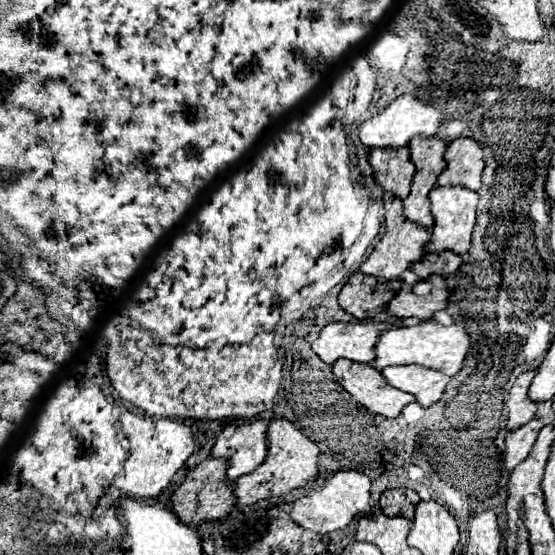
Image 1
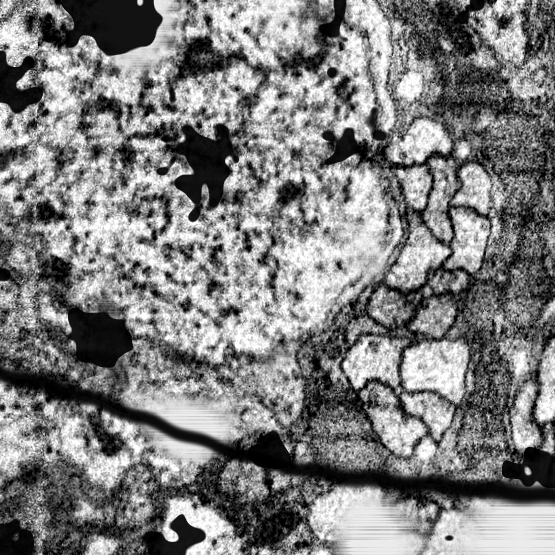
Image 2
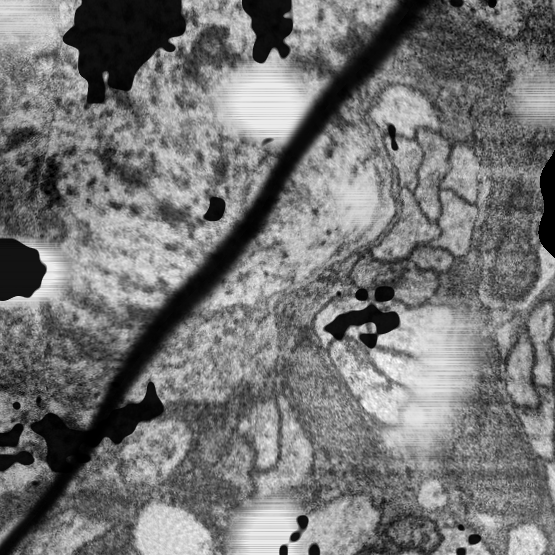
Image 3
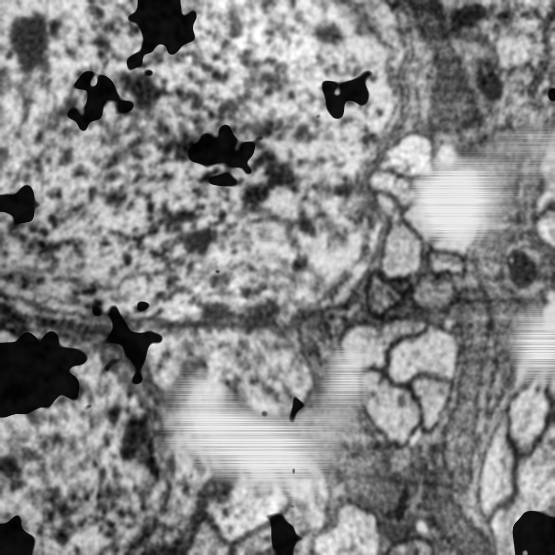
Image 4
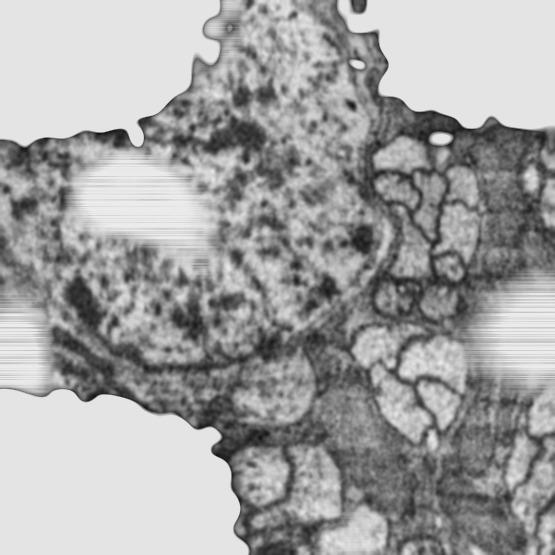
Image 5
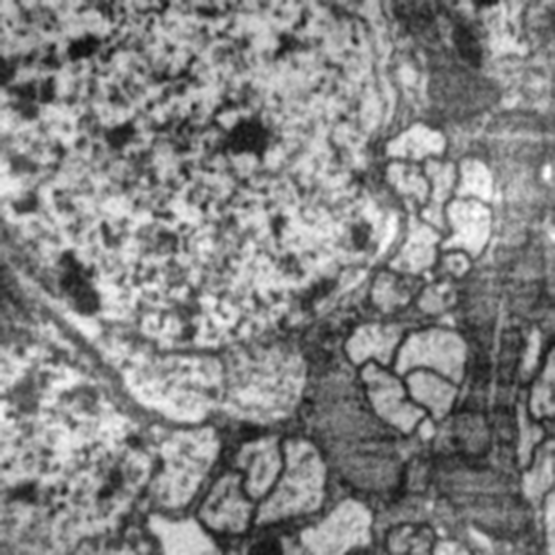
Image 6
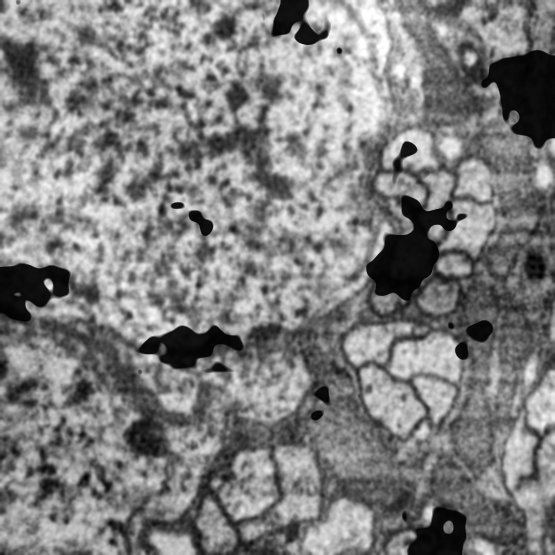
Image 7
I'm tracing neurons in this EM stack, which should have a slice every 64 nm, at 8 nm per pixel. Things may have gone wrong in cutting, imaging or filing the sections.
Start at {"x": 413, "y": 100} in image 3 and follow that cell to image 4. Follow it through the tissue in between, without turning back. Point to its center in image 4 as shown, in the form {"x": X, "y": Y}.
{"x": 411, "y": 158}

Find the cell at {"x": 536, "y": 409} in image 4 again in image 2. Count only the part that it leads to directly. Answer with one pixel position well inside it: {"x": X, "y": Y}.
{"x": 550, "y": 371}

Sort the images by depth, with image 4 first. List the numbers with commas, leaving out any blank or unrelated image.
4, 7, 5, 6, 1, 2, 3

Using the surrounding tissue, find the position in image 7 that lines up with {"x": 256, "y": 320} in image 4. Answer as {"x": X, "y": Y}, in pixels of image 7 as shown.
{"x": 262, "y": 341}

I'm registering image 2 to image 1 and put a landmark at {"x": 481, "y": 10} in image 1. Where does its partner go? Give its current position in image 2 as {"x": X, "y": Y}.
{"x": 472, "y": 36}

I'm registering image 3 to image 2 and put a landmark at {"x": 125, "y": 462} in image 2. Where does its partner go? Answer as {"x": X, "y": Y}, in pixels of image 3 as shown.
{"x": 98, "y": 461}

